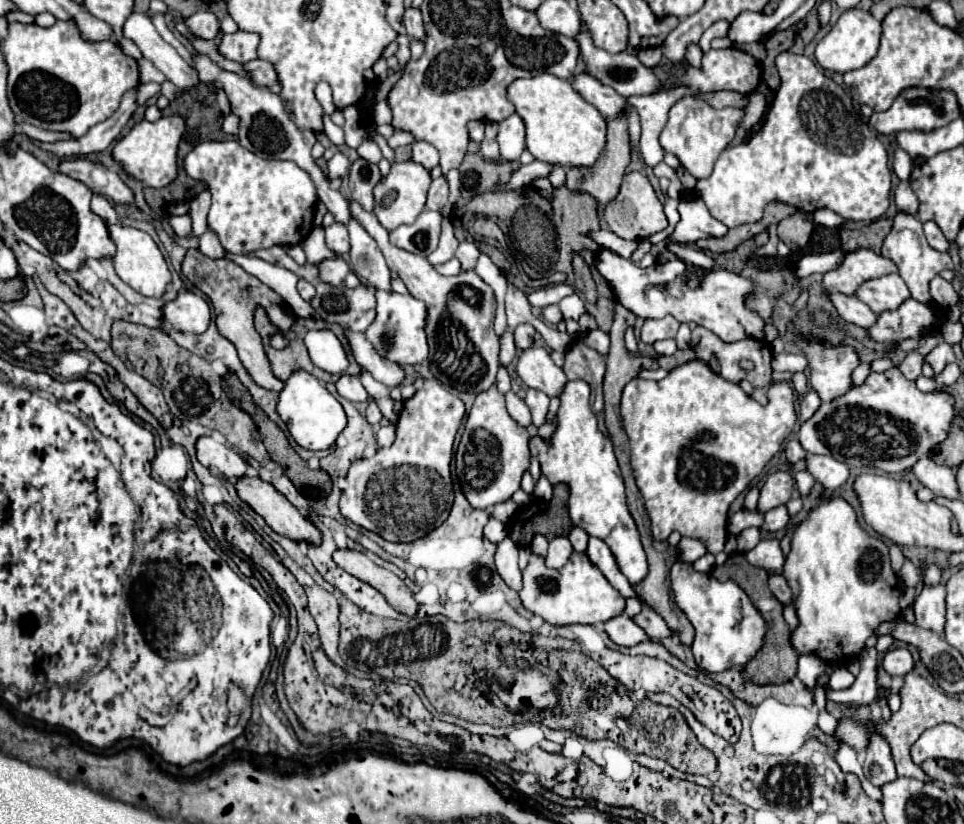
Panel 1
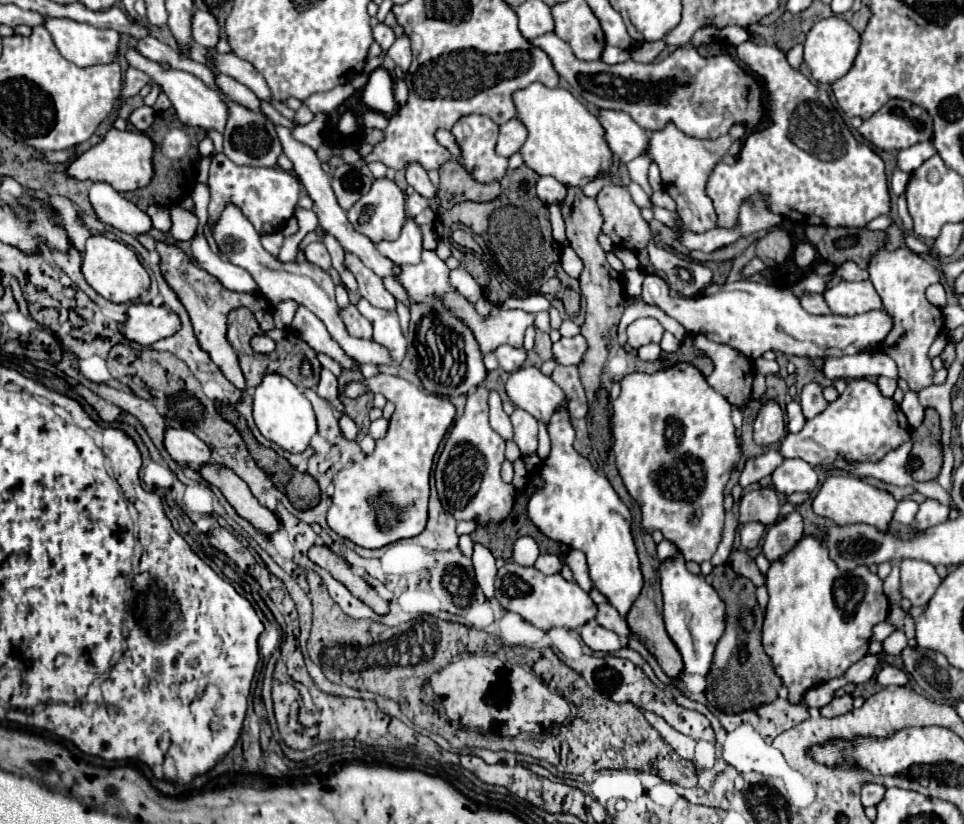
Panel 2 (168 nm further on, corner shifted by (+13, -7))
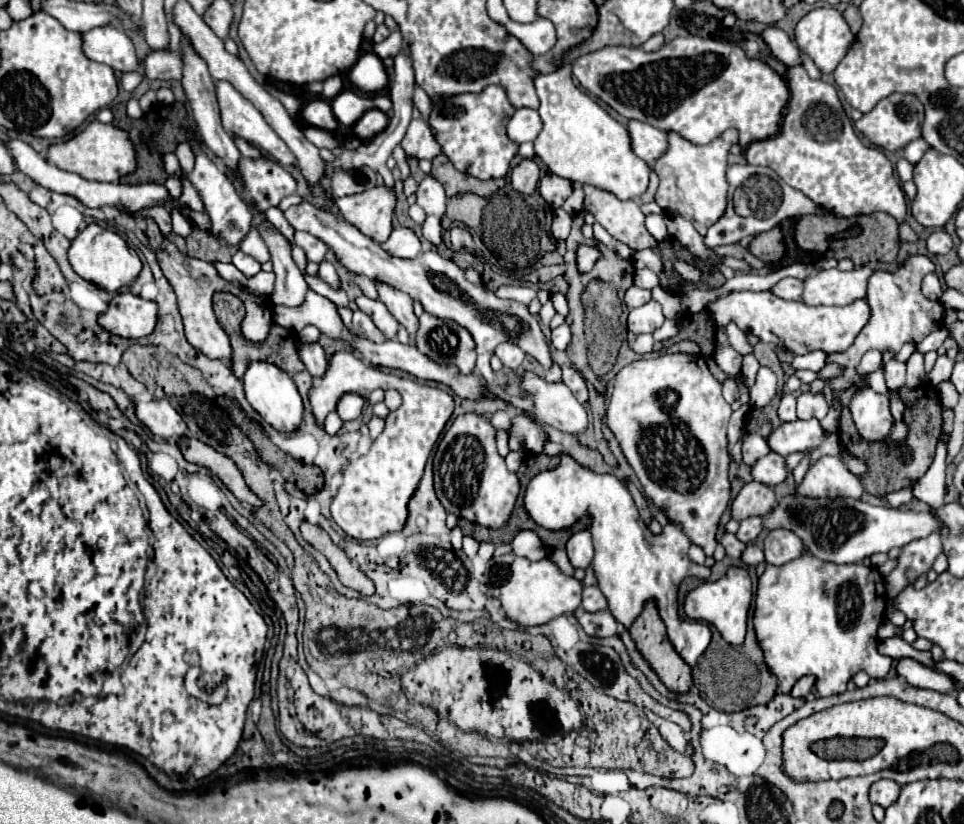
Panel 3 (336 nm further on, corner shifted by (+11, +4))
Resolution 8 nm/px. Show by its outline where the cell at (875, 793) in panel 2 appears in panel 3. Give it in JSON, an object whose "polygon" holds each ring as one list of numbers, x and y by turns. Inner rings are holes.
{"polygon":[[880,779,870,787,870,801,878,803,882,807,892,805,898,799,898,789,900,785,892,779]]}

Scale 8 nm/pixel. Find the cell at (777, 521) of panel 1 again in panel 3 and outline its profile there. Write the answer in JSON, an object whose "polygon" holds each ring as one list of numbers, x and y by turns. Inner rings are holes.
{"polygon":[[748,517,744,521,740,521,740,529,736,533,736,537,744,543,752,543,760,533,762,533,762,517]]}

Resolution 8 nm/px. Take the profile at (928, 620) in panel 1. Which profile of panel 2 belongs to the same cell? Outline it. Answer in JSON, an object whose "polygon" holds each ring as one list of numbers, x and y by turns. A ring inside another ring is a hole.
{"polygon":[[902,560,900,564,900,594,902,598,908,598,912,606,926,606,936,588,940,586,940,576,936,574,936,568,924,560]]}

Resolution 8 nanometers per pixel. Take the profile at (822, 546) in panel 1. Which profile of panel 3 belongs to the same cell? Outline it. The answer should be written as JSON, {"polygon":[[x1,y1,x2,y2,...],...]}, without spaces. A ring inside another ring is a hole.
{"polygon":[[804,551,800,557,792,559,782,567,766,565,764,575,758,579,754,629,758,643,764,651,768,669,778,677,780,691,790,693,800,677,814,675,818,681,814,685,812,695,820,699,844,693,846,683,858,671,866,671,874,679,882,679,888,675,892,659,876,651,878,645,876,631,884,621,884,611,886,611,886,587,882,575,876,569,866,567,864,563,856,563,856,567,842,567,822,561,814,557,810,551]]}

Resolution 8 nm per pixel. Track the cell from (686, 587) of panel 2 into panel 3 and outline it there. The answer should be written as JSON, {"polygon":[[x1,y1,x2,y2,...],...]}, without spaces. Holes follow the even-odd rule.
{"polygon":[[564,453,560,455,560,465,556,469,542,471,528,483,524,505,530,517,540,527,550,531,568,529,582,517,590,517,592,523,588,529,592,533,596,551,592,567,614,619,630,627,640,615,644,601,656,599,660,617,668,627,668,639,672,641,674,649,688,665,696,665,698,657,706,651,712,639,712,631,706,623,690,623,680,617,678,587,686,577,710,577,710,569,690,561,690,541,680,527,668,523,662,535,652,535,640,519,632,495,620,479,594,473]]}

